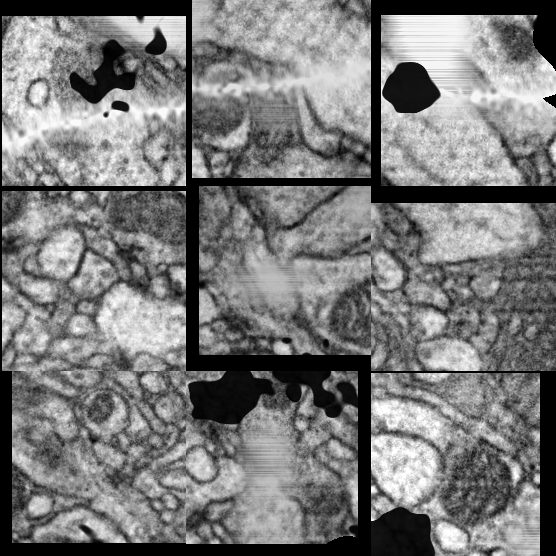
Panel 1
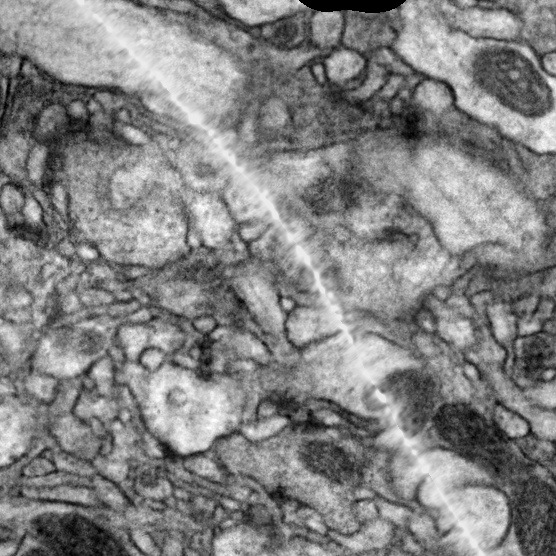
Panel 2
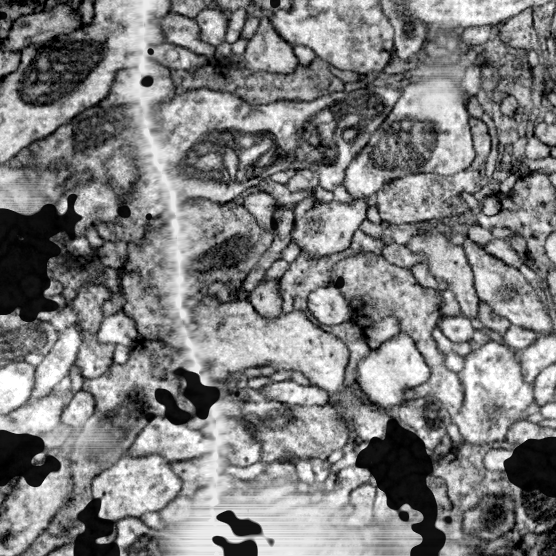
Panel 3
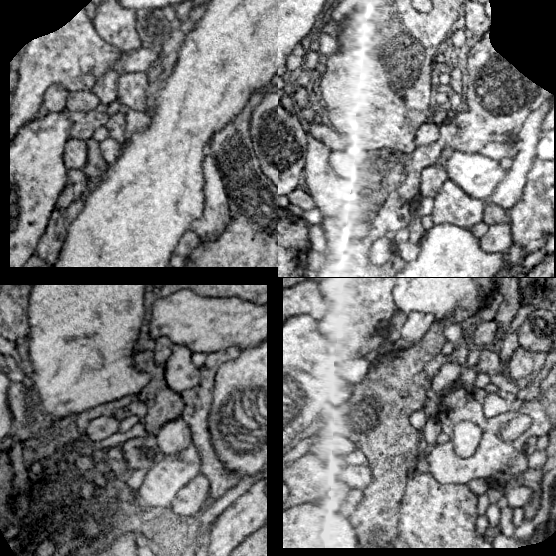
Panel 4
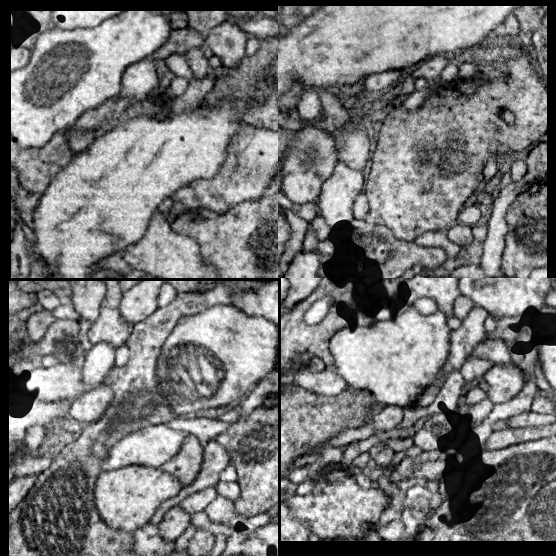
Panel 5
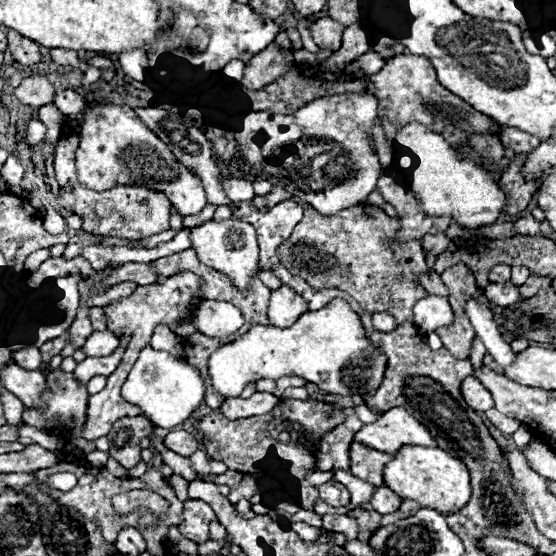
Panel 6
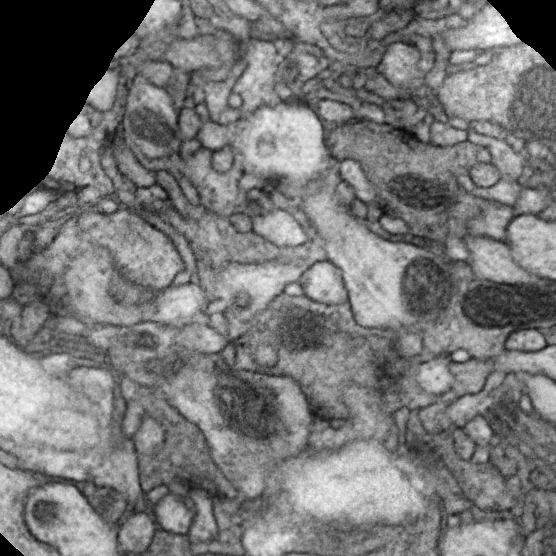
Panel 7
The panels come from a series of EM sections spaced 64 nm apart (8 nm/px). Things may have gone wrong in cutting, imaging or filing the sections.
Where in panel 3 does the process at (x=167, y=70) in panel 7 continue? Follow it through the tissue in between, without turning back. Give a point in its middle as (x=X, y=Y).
(x=519, y=339)

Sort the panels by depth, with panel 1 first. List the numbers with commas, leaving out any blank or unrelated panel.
1, 4, 5, 2, 7, 6, 3

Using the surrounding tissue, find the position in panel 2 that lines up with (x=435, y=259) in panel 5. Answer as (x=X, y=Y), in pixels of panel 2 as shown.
(x=124, y=293)

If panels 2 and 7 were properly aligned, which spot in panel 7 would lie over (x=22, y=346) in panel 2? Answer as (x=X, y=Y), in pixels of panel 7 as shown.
(x=113, y=90)

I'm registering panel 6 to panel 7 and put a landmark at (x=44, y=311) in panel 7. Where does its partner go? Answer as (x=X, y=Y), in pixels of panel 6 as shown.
(x=93, y=100)

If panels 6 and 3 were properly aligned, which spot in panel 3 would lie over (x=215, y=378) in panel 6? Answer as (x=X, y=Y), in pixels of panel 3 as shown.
(x=338, y=364)

